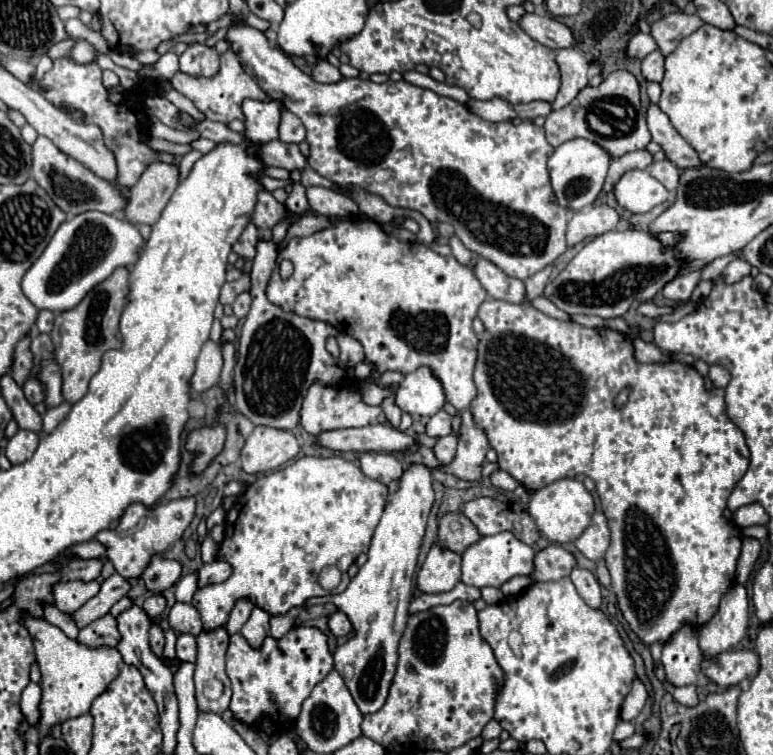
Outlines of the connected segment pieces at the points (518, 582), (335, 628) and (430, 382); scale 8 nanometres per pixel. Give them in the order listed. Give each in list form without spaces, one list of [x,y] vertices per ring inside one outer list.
[[[515,576],[511,580],[507,580],[503,586],[501,586],[501,592],[505,596],[517,596],[519,592],[523,592],[533,580],[529,576]]]
[[[333,612],[329,618],[329,628],[335,636],[345,636],[351,630],[351,622],[347,618],[347,614],[343,612]]]
[[[421,366],[403,378],[403,386],[399,382],[395,402],[403,412],[423,418],[433,416],[445,404],[443,384],[439,378],[435,378],[435,374],[431,374],[431,368]]]

